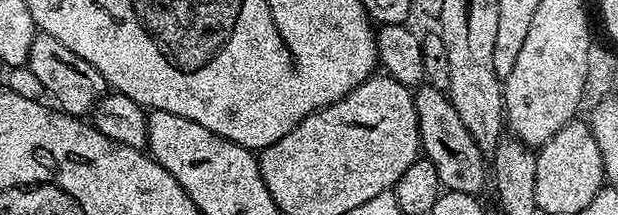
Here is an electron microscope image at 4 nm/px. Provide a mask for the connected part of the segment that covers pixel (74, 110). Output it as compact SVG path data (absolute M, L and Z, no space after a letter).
M36 32L33 43L29 47L26 66L33 71L33 75L37 75L37 79L41 79L44 94L52 97L50 100L62 112L69 113L73 117L90 114L109 89L106 79L101 75L101 71L97 71L97 67L85 63L81 55L69 51L65 43L57 43L57 39L53 39L53 35L48 33Z

